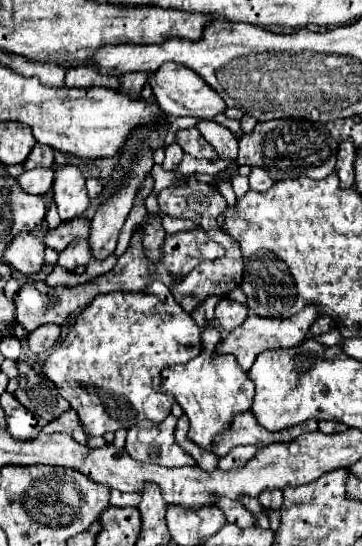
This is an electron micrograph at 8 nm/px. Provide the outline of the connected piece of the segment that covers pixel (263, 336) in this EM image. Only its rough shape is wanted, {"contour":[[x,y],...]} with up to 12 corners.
{"contour":[[318,310],[250,314],[214,350],[248,372],[264,350],[298,346]]}

